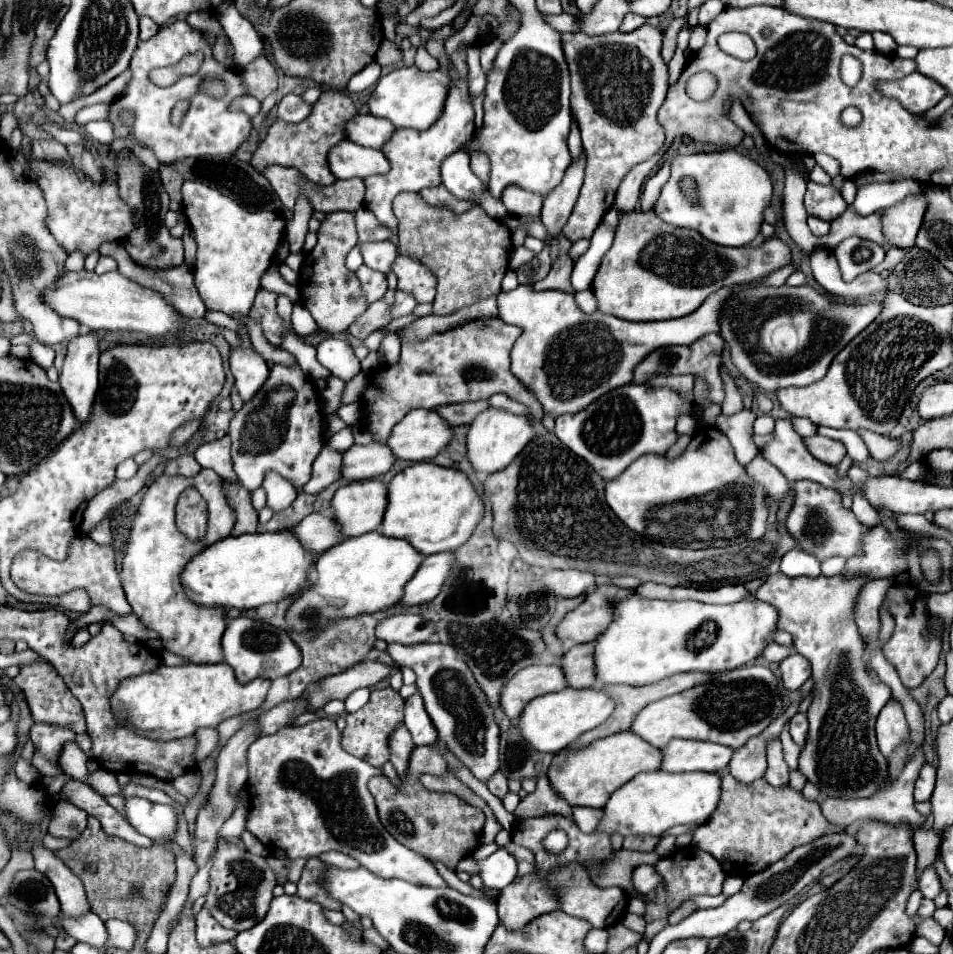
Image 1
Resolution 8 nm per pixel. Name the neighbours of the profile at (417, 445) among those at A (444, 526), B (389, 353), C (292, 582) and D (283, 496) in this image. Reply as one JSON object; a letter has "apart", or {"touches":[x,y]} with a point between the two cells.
{"A":{"touches":[422,460]},"B":"apart","C":"apart","D":"apart"}

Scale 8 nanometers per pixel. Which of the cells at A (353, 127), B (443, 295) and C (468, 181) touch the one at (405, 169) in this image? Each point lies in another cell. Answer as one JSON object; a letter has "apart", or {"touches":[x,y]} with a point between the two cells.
{"A":{"touches":[388,139]},"B":{"touches":[392,203]},"C":{"touches":[442,163]}}

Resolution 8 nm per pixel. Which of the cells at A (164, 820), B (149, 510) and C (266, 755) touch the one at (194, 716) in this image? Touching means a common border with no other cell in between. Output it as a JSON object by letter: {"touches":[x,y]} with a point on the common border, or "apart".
{"A":"apart","B":{"touches":[204,663]},"C":"apart"}

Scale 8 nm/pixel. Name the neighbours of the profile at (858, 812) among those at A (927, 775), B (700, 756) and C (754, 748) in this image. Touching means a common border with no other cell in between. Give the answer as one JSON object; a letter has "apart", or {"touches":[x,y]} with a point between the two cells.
{"A":{"touches":[915,780]},"B":"apart","C":"apart"}

